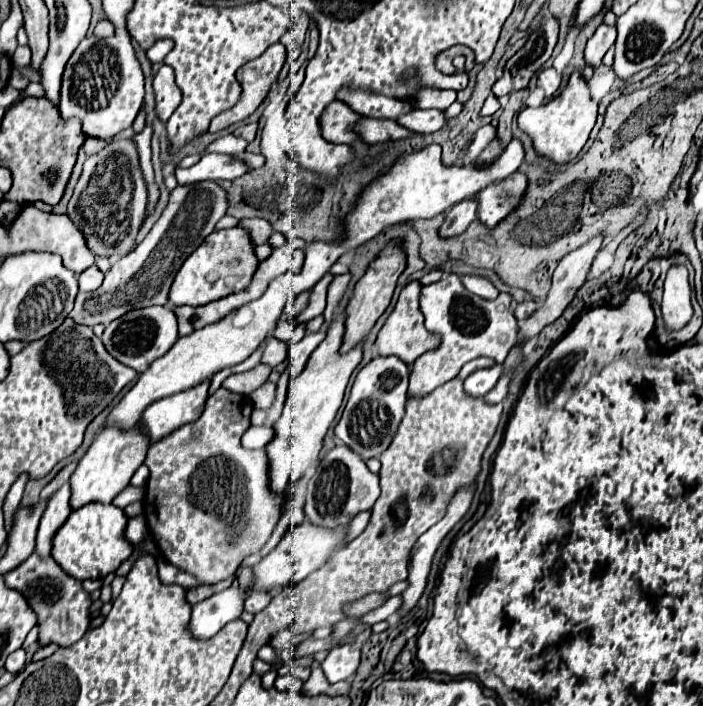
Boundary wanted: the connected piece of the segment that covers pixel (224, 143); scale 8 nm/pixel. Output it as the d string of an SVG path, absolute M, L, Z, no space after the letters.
M225 135L225 137L215 139L205 149L205 153L227 153L227 155L237 155L239 157L241 153L245 153L245 147L247 147L245 139L239 139L235 135Z

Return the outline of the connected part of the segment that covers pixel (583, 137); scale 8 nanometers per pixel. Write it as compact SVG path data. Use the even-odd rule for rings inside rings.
M573 73L567 87L557 97L553 97L549 103L541 107L525 107L519 113L517 123L519 123L519 129L531 137L533 149L539 157L549 159L555 165L565 165L573 161L583 149L583 145L587 143L589 133L595 125L595 117L597 117L597 103L591 99L589 87L583 81L581 73ZM557 123L559 123L559 129L557 129ZM563 123L567 125L565 129L563 129Z

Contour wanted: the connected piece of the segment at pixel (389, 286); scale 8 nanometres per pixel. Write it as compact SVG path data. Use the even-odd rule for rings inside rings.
M397 243L385 247L379 253L379 257L369 265L367 273L355 285L353 297L349 299L349 305L345 309L345 335L343 335L341 353L347 353L353 347L357 347L367 337L367 333L373 329L379 315L391 303L391 297L393 297L393 291L395 291L395 285L397 285L397 277L403 273L403 269L405 269L405 253L397 247Z

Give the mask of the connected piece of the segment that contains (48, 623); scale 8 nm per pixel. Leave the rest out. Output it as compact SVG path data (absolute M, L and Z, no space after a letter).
M33 553L19 567L5 573L3 579L5 579L7 587L13 587L13 589L19 589L21 593L25 593L31 607L37 611L39 625L41 625L39 643L43 647L49 645L49 643L69 647L85 635L85 631L89 627L89 621L91 621L89 593L81 589L81 581L63 573L63 569L53 559L39 559L39 555Z

